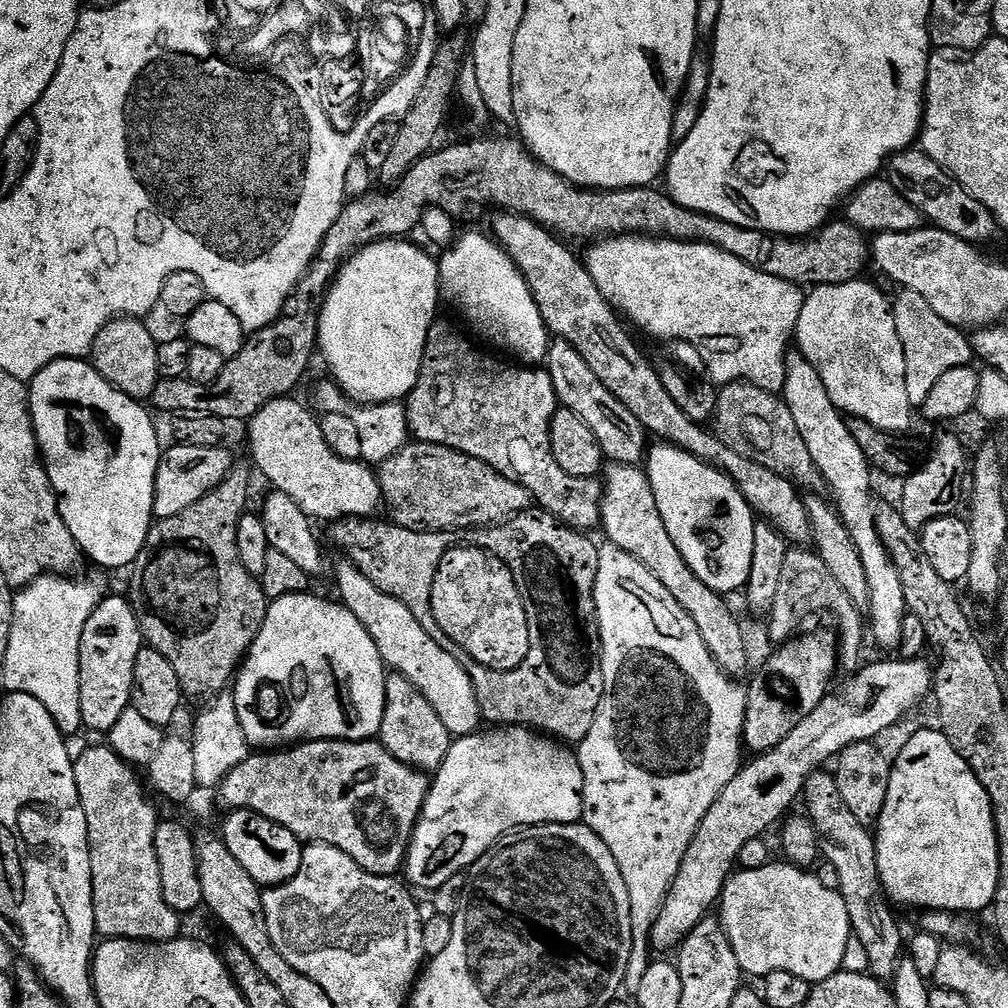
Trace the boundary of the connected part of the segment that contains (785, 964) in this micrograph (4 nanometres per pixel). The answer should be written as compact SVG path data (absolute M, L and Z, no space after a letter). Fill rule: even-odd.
M773 862L762 866L758 870L740 868L739 870L733 871L726 882L724 893L720 895L718 901L718 919L720 923L724 925L724 932L727 933L730 938L730 946L734 950L734 958L738 958L738 966L740 967L741 973L748 975L749 972L752 976L765 978L772 971L789 971L790 974L796 974L798 978L804 979L812 986L820 984L826 978L830 978L836 972L843 969L847 944L854 938L852 935L850 914L846 914L846 902L842 900L840 891L823 884L815 871L798 868L796 865L787 862Z

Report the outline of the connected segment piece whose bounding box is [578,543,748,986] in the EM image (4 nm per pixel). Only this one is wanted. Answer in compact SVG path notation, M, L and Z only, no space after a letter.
M605 543L600 548L600 557L598 558L598 578L594 586L594 598L596 599L596 617L600 627L600 657L602 658L602 678L604 679L604 693L600 699L600 705L594 718L594 726L590 726L590 734L578 746L578 755L580 765L582 766L582 778L584 779L584 819L583 824L598 838L606 842L606 850L614 854L614 862L618 862L618 870L622 870L622 882L626 882L626 890L630 894L632 903L632 953L628 963L628 973L624 979L625 985L634 986L642 982L642 974L650 963L648 948L650 949L650 937L652 934L652 923L656 921L656 916L660 913L660 907L664 905L668 892L672 889L674 878L680 872L680 863L686 858L690 842L702 822L706 818L708 808L714 806L718 794L726 790L726 786L740 772L742 759L742 745L744 743L744 719L746 718L746 702L748 701L748 689L739 679L733 678L727 672L723 672L710 654L706 650L706 642L702 642L702 634L698 634L698 626L674 602L674 594L642 566L626 550L618 546Z

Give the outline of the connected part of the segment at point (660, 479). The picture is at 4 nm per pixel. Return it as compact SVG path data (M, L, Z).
M663 442L653 443L649 447L646 471L658 502L658 514L662 514L662 522L666 522L670 538L674 538L674 546L678 546L682 558L686 558L686 566L690 566L690 570L694 570L694 574L698 574L698 578L710 586L710 590L721 594L736 592L739 588L741 591L750 578L750 562L754 558L754 530L758 520L736 483L725 472L719 472L694 454Z

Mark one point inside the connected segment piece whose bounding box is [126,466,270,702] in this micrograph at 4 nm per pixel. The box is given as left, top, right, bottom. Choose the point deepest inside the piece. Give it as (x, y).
(197, 605)

